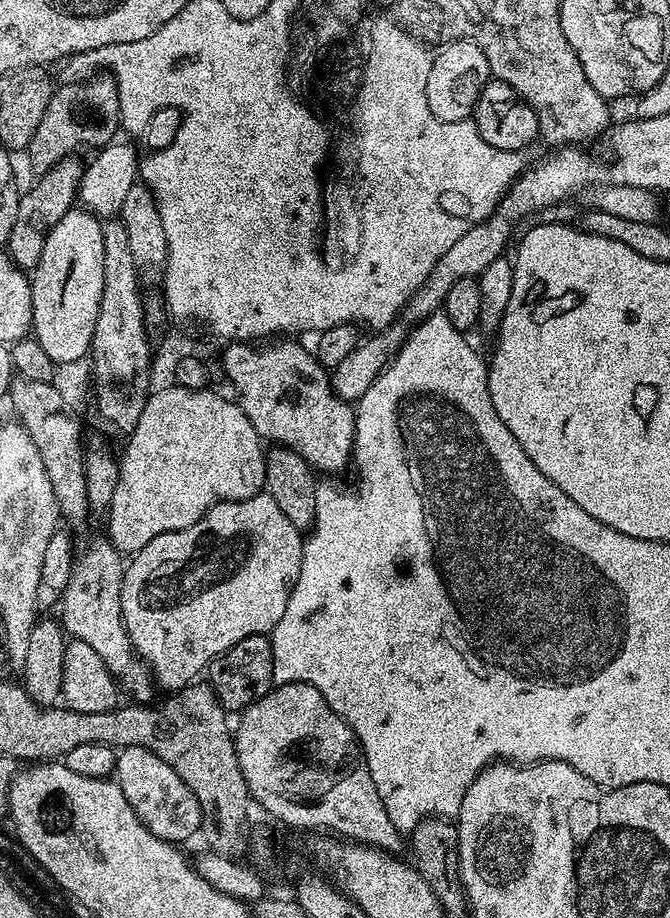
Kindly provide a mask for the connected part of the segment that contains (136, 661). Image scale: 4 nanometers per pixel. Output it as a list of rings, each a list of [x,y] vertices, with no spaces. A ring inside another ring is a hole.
[[[107,538],[88,540],[81,548],[79,545],[74,557],[69,584],[58,603],[58,611],[60,610],[58,619],[71,639],[86,642],[86,646],[90,646],[98,653],[98,658],[106,662],[117,685],[123,691],[125,688],[133,696],[131,698],[133,701],[143,701],[148,680],[150,684],[150,669],[130,642],[120,605],[126,567],[125,557],[117,552],[112,541]]]

